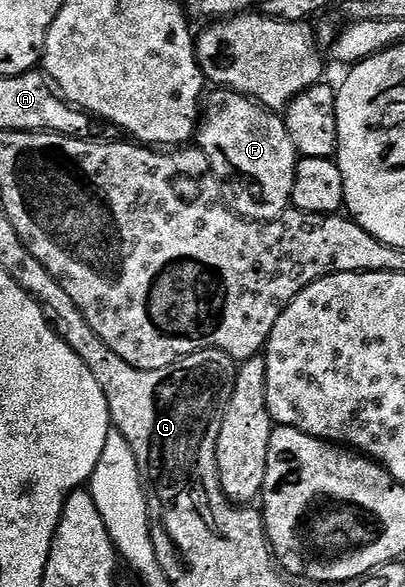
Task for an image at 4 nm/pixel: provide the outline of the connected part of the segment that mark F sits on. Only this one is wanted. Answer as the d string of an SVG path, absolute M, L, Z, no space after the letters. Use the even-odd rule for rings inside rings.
M214 89L208 95L195 142L207 156L213 175L224 183L223 197L239 217L270 222L290 209L299 155L280 113L234 90Z

